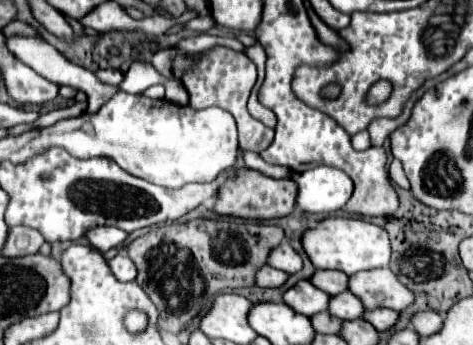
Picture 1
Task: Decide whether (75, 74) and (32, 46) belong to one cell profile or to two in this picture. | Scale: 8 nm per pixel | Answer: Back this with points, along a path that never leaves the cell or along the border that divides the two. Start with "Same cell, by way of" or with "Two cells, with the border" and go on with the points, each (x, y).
Same cell, by way of (53, 64)

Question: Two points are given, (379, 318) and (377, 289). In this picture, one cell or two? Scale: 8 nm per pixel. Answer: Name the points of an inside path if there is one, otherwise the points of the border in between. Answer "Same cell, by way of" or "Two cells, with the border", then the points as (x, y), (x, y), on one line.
Two cells, with the border (366, 310), (387, 308), (399, 312)

